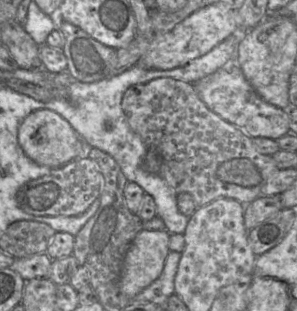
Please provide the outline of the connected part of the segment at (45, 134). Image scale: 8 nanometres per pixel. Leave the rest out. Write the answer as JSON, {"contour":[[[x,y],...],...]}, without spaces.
{"contour":[[[48,109],[36,110],[19,125],[17,139],[25,155],[39,165],[58,168],[80,156],[86,156],[84,142],[59,114]]]}

